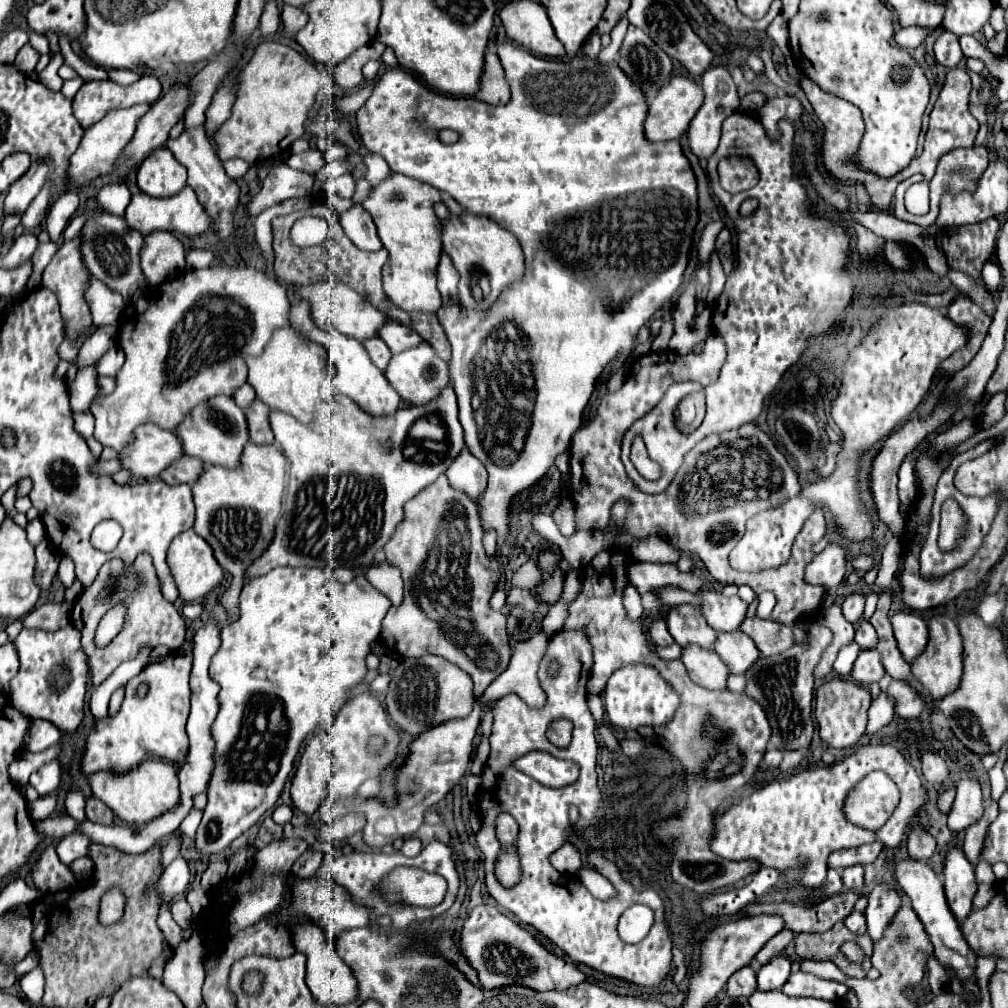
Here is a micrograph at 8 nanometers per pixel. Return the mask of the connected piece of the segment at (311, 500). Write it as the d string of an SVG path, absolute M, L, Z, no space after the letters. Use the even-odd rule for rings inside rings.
M451 382L441 390L437 398L423 406L407 406L399 408L393 416L375 418L365 414L353 400L333 394L329 402L325 402L313 416L313 422L301 424L297 418L281 412L269 412L271 430L275 434L275 442L291 462L287 494L283 500L281 516L277 520L277 530L267 546L267 550L245 570L243 582L249 582L257 576L267 574L277 566L317 566L317 568L339 568L347 566L351 570L363 570L373 564L373 556L385 542L391 538L395 526L403 518L403 504L419 494L425 486L435 482L453 460L467 448L463 440L463 428L457 418L457 398ZM419 420L433 420L433 426L443 432L443 438L413 438L411 426Z

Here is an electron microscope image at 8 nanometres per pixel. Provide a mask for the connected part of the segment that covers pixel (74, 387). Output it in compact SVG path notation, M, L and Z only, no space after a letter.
M89 366L77 372L77 378L71 384L71 408L73 412L83 412L89 408L91 400L97 398L97 374L95 368Z

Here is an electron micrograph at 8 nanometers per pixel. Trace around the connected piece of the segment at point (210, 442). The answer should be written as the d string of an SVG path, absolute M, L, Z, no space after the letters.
M215 396L197 404L173 432L183 444L183 454L227 468L237 466L241 450L247 444L247 422L243 408L239 408L229 396Z

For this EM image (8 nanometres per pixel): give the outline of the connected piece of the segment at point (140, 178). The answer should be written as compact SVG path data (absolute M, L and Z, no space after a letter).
M169 148L151 152L137 170L137 186L153 198L169 198L187 184L187 168L181 166Z

